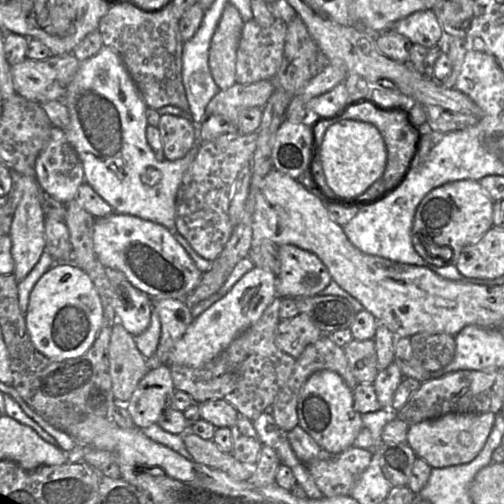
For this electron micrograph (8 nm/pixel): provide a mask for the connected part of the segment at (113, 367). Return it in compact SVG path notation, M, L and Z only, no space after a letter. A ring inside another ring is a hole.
M118 322L112 329L108 357L115 400L127 403L150 367L148 360L136 347L135 337Z

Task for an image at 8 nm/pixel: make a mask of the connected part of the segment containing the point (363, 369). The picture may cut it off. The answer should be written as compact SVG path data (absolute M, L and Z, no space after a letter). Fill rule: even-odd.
M353 339L344 347L344 351L352 374L358 383L373 384L380 371L374 340Z

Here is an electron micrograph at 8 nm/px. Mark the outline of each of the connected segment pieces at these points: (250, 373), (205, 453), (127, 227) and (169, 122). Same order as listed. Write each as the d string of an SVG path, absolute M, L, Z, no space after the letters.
M276 296L260 319L240 333L214 359L199 368L169 365L174 387L187 393L194 403L223 399L232 404L240 415L254 421L270 408L280 390L293 373L296 359L281 351L275 344L282 297Z
M187 431L183 440L193 461L223 471L237 481L251 477L253 467L238 461L232 453L222 452L213 440L205 440L192 431Z
M116 212L96 219L95 253L105 268L125 274L129 282L152 299L185 299L199 285L203 273L174 238L174 232L155 222Z
M163 114L157 128L167 160L183 158L198 142L198 125L195 125L188 116Z

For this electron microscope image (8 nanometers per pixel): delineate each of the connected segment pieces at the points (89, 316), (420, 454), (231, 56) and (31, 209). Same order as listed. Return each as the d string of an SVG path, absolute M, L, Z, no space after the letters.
M72 262L55 263L33 287L25 314L34 347L45 357L62 361L85 354L102 325L102 304L89 276Z
M448 413L439 418L420 422L408 429L407 442L418 458L425 460L432 468L447 468L471 462L483 449L495 423L496 415L487 413Z
M228 3L213 34L209 49L209 69L220 90L236 83L236 55L243 28L240 13Z
M14 175L13 189L21 190L23 193L21 201L15 210L9 232L9 237L12 242L11 254L15 263L13 275L17 283L19 283L31 272L40 260L44 250L46 250L44 228L45 214L41 207L42 194L45 193L40 189L35 175Z

